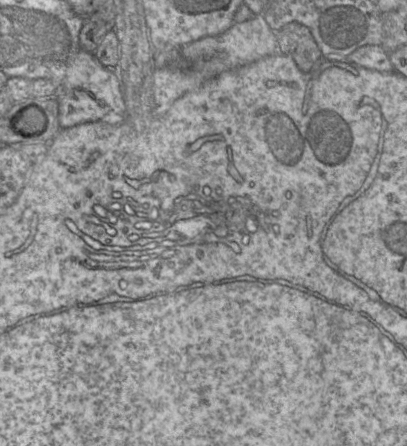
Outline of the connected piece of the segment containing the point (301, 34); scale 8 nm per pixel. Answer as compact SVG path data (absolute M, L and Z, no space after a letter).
M291 22L276 31L278 53L291 57L303 72L311 71L322 59L310 30L298 22Z

